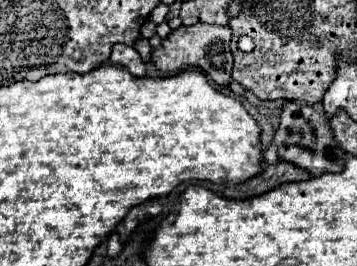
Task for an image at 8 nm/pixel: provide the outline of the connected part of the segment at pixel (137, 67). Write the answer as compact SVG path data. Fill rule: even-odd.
M115 44L109 62L111 62L111 64L121 64L121 66L125 66L133 76L145 76L145 64L143 64L139 52L137 52L133 46Z

